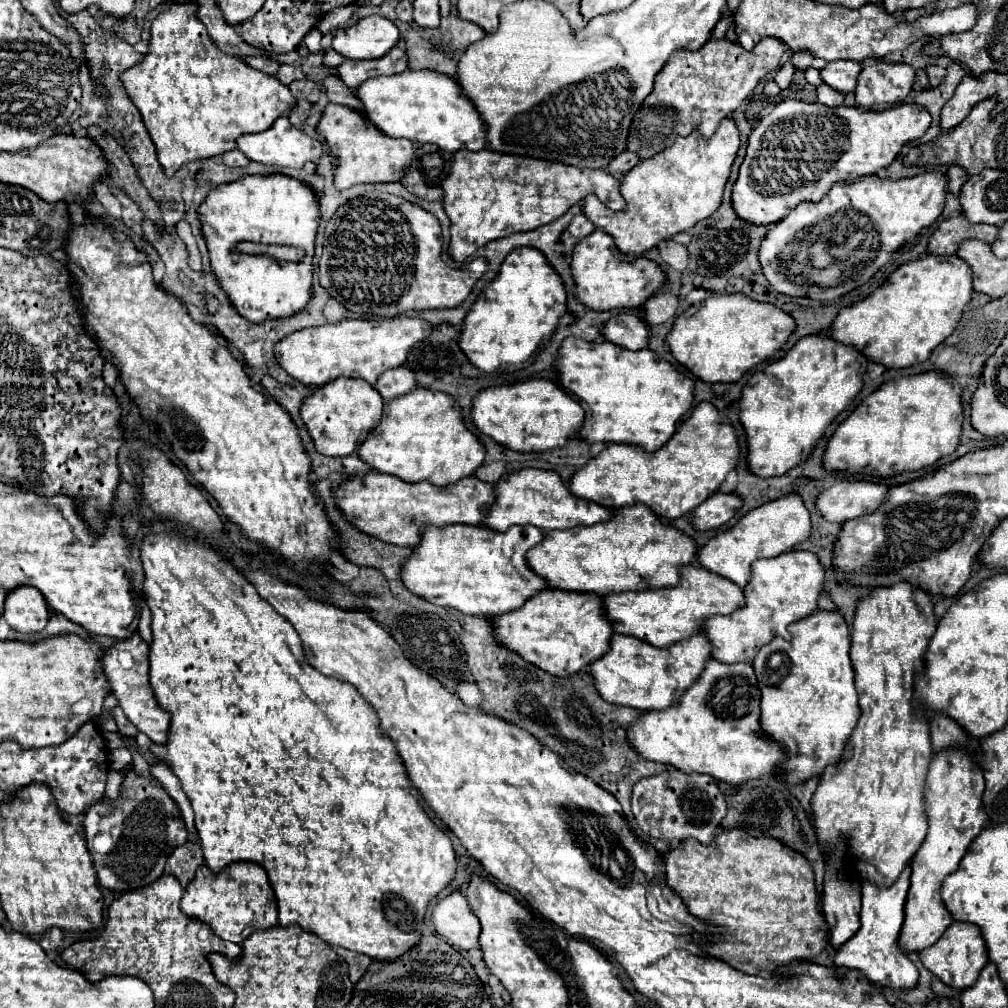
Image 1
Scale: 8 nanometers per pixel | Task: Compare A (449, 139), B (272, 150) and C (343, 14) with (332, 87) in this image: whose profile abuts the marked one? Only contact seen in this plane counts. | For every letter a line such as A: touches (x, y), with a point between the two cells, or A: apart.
A: touches (359, 100)
B: apart
C: apart

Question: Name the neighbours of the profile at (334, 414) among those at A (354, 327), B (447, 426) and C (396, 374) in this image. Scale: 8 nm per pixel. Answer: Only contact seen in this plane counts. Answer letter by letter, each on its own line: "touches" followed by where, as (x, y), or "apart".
A: touches (346, 377)
B: touches (372, 428)
C: touches (378, 393)

